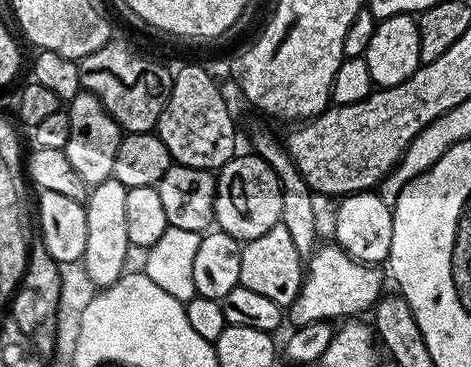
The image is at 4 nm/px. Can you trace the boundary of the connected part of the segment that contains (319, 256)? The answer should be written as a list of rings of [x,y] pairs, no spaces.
[[[335,242],[317,246],[306,265],[306,278],[300,287],[298,297],[286,309],[287,322],[293,328],[310,325],[310,321],[344,321],[349,317],[360,317],[371,312],[376,302],[385,294],[386,275],[379,266],[359,263],[336,246]]]

